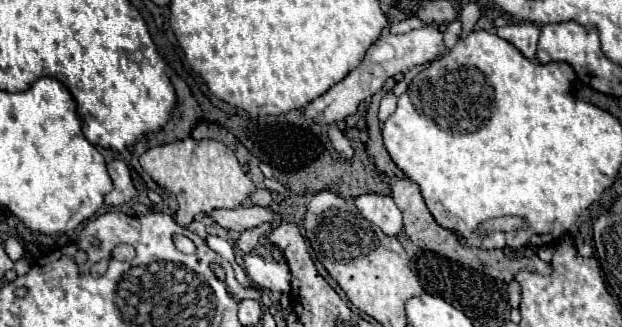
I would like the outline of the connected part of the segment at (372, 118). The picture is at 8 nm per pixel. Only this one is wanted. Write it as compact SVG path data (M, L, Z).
M388 79L388 81L384 83L384 87L372 97L372 103L370 103L368 113L366 113L366 121L368 121L368 127L370 127L370 139L368 139L366 149L368 149L368 153L372 155L374 165L376 165L382 173L394 175L394 177L402 177L404 173L402 173L402 171L398 169L398 165L390 159L390 155L388 155L384 143L382 143L382 131L380 131L380 121L378 121L378 105L380 105L382 97L384 97L388 91L392 91L394 85L396 85L396 81L394 81L394 79Z

